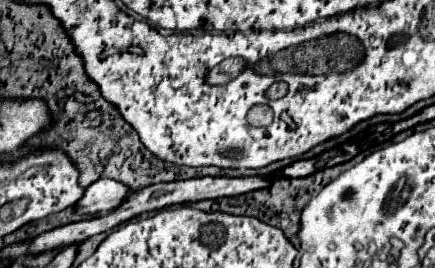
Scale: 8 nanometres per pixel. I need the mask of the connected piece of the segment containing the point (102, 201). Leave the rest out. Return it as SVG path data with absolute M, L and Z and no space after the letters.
M97 179L85 189L83 197L75 203L75 213L77 215L109 213L117 205L121 205L127 195L129 195L129 189L125 189L123 183L117 183L113 179Z

